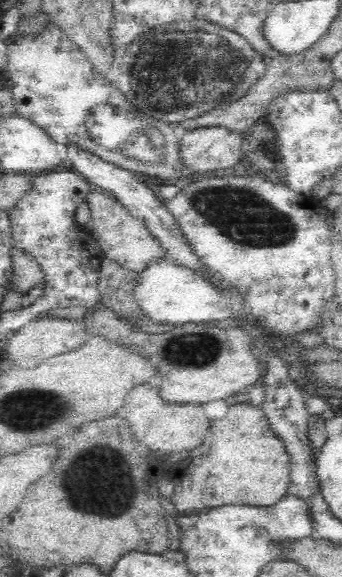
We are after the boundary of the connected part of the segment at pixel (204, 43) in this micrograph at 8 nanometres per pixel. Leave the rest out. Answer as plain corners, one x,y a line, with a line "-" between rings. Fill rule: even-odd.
193,18
176,22
158,23
153,29
143,31
135,37
133,43
121,50
121,60
118,65
116,86
125,99
141,111
142,117
165,121
169,125
187,118
201,116
223,106
223,101
233,101
237,89
248,94
249,87
245,81
263,79
267,73
266,56
255,50
247,39
237,31
225,28
222,23
206,19

